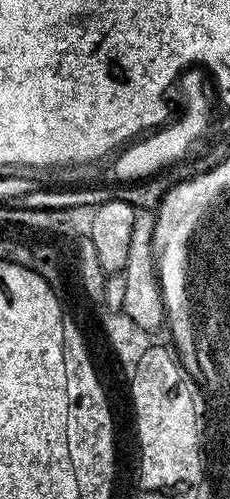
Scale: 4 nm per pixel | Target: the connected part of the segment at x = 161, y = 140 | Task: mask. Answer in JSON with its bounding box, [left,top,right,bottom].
[114,68,208,184]

